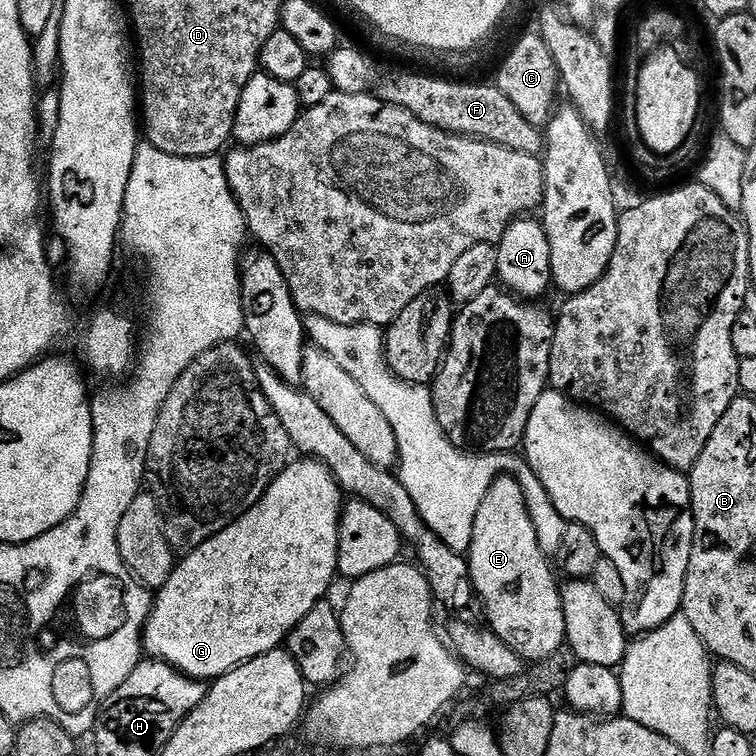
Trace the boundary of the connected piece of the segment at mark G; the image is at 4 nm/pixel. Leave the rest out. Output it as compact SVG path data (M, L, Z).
M304 458L301 461L300 468L285 467L283 473L276 477L264 497L260 499L259 505L253 508L249 515L240 516L236 519L235 524L228 527L228 531L220 533L215 540L206 541L203 548L197 548L194 554L187 557L188 564L181 563L178 570L173 571L172 579L166 582L166 586L162 586L155 593L152 612L144 624L142 641L143 651L149 657L166 661L167 664L171 664L173 668L177 668L178 671L194 680L205 682L217 680L219 676L233 672L239 664L245 664L248 660L253 660L270 650L281 647L294 630L294 626L298 626L298 622L302 622L302 618L306 618L306 614L310 614L310 610L314 610L314 606L319 600L325 599L329 595L328 587L331 586L332 579L337 579L338 576L342 493L339 484L332 477L332 471L324 467L319 460Z

